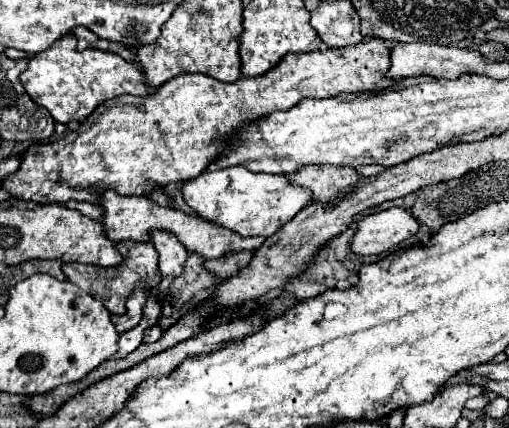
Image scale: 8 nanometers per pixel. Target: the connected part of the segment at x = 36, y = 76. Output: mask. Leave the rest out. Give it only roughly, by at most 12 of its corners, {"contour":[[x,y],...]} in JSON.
{"contour":[[65,35],[31,57],[21,83],[59,123],[119,95],[147,97],[121,55]]}

